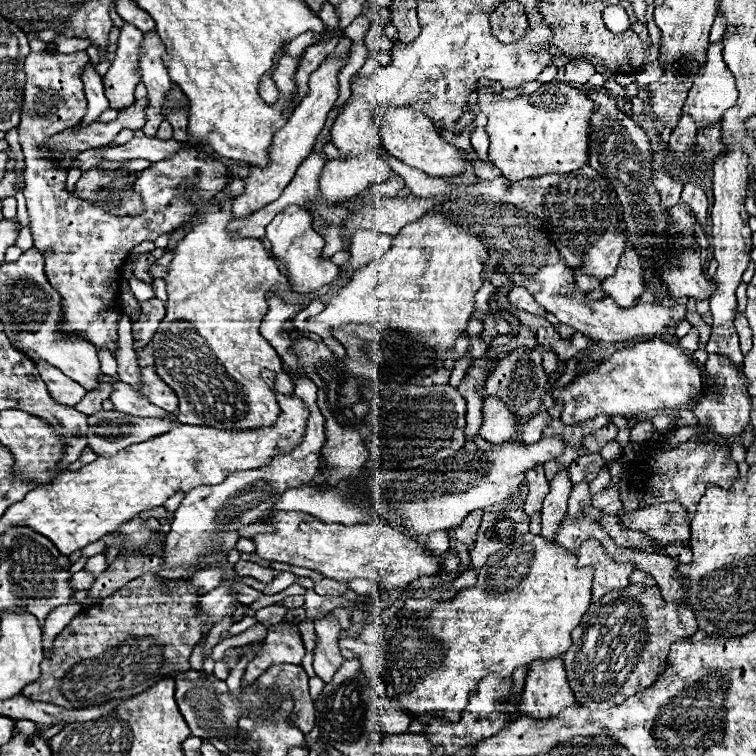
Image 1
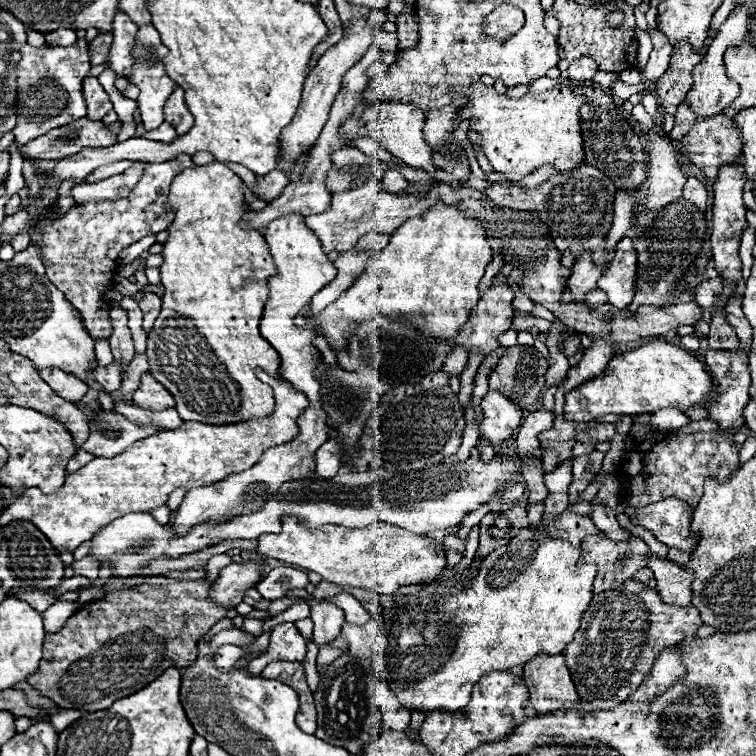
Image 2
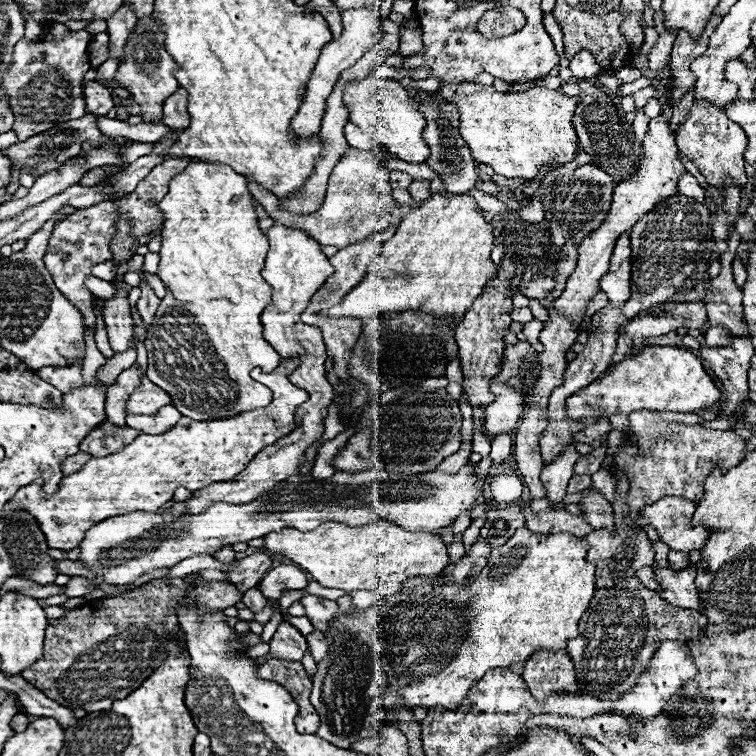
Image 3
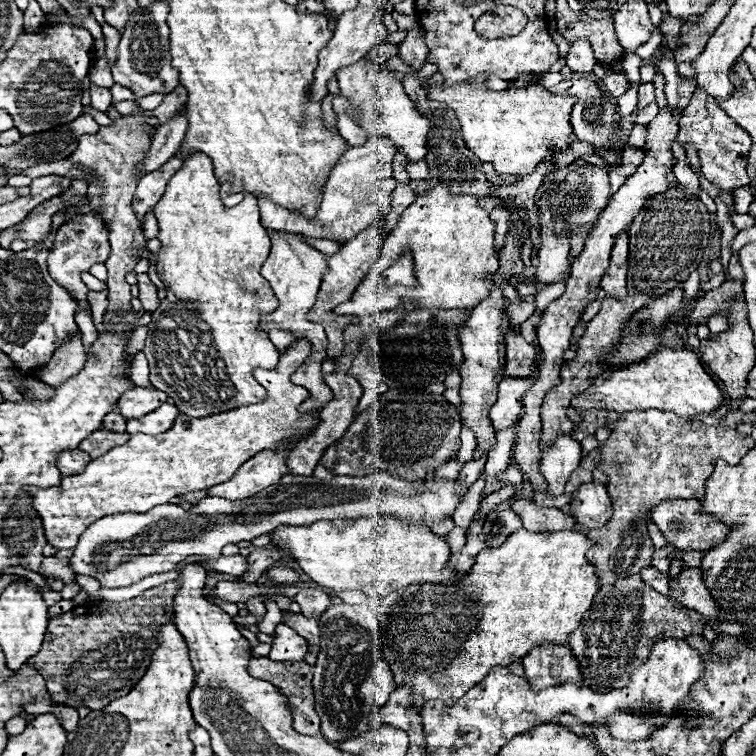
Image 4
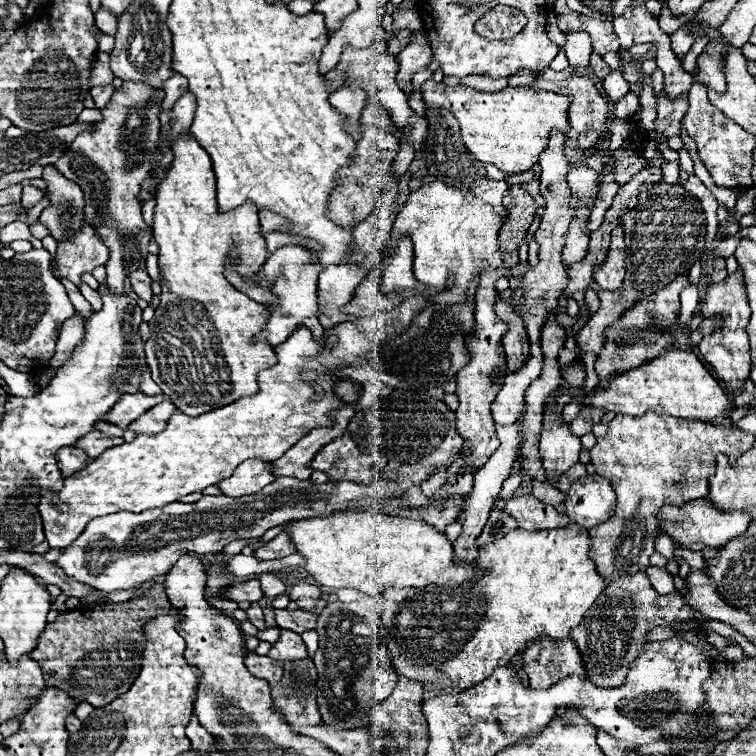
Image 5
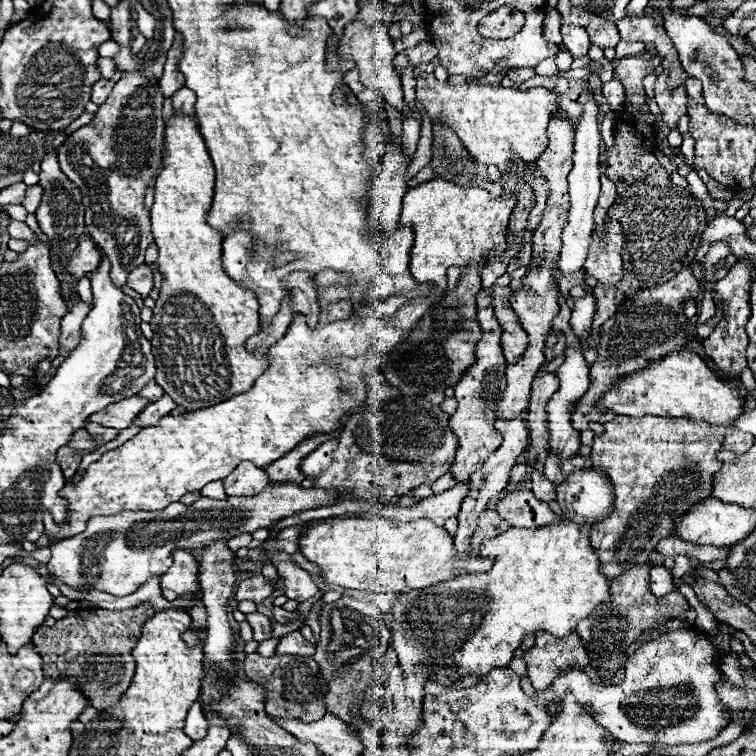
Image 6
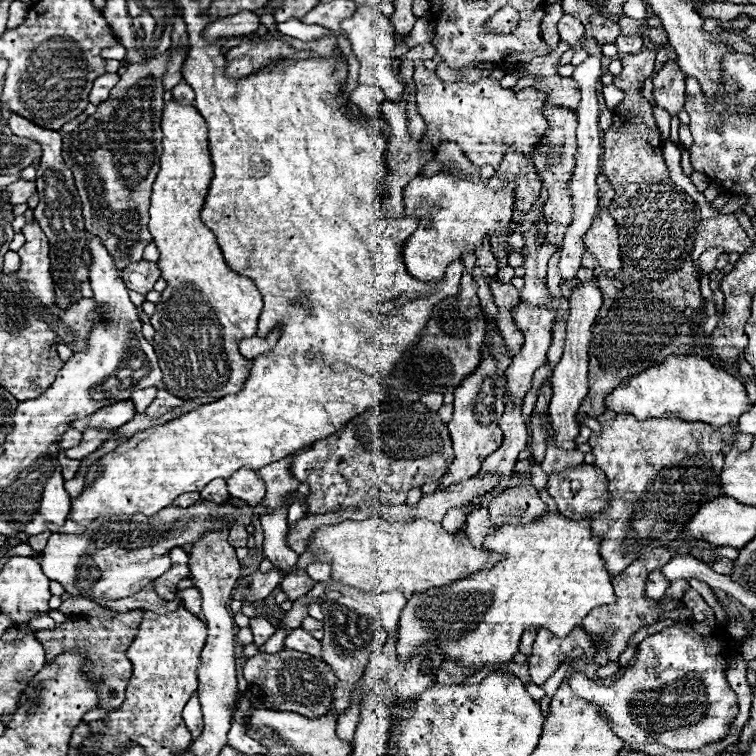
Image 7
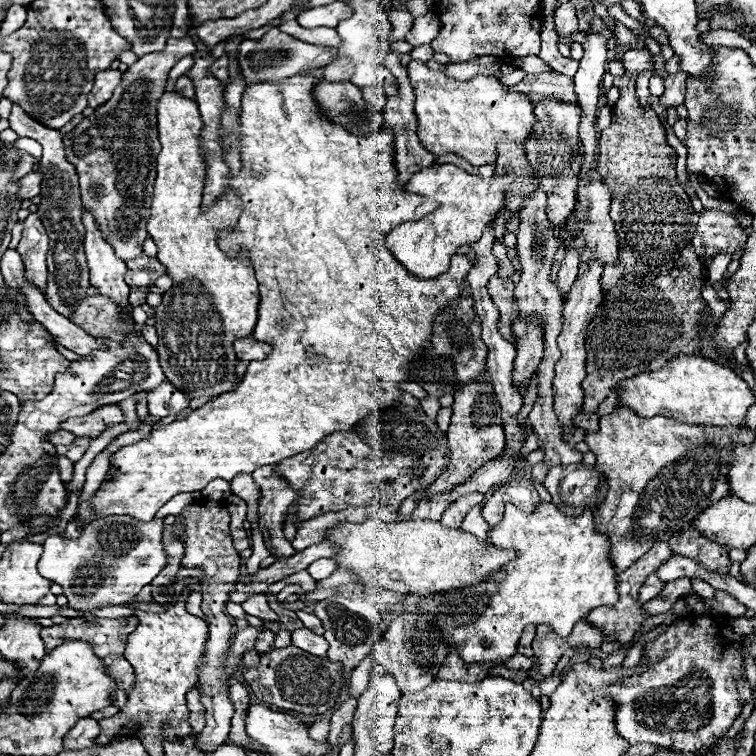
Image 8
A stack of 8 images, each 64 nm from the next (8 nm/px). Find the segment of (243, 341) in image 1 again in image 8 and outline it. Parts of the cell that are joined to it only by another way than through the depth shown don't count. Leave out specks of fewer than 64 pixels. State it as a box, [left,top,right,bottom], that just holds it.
[148,92,258,398]

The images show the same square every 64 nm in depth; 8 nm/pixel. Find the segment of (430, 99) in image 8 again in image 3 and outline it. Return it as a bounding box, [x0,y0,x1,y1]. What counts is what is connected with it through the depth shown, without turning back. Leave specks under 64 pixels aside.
[440,82,578,178]

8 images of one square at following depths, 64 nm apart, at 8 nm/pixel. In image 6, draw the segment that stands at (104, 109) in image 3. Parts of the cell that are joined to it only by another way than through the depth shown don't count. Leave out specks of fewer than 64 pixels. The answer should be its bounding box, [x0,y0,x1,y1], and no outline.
[92,80,114,106]

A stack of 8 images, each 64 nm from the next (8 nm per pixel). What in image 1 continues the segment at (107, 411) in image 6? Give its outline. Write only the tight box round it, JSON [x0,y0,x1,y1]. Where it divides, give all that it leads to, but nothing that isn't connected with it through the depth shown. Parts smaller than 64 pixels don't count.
[140,366,178,412]

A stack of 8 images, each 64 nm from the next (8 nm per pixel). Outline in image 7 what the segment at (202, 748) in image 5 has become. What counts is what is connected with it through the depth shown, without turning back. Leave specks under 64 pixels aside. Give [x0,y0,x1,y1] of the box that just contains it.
[184,694,204,738]

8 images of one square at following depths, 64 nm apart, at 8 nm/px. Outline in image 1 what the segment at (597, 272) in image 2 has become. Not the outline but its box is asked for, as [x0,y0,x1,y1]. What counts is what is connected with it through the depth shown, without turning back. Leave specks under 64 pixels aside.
[576,276,598,292]

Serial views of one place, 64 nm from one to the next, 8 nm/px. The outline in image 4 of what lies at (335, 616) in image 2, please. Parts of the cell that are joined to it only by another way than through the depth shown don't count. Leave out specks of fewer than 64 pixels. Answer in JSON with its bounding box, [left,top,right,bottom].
[292,588,332,620]

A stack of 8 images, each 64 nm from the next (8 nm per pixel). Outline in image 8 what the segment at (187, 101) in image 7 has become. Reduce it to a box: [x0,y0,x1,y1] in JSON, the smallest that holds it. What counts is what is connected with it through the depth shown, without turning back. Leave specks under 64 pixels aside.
[176,76,194,98]

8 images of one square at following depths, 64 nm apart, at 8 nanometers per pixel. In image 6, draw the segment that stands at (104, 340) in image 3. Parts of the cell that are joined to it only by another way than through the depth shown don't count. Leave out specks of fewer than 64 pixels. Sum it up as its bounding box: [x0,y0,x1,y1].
[77,276,93,305]

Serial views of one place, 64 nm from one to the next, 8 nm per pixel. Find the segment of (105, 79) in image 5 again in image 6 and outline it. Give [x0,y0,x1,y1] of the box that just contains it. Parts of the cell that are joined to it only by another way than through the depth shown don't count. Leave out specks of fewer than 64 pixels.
[98,57,116,79]

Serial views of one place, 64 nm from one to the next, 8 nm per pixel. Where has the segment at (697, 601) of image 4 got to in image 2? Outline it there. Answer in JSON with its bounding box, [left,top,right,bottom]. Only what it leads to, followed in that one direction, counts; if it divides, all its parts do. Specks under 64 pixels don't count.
[646,554,694,606]

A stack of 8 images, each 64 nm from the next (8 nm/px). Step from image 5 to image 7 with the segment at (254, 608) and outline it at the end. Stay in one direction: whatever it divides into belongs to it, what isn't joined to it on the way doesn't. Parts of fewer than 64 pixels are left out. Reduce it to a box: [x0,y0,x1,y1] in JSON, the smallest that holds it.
[250,616,276,646]

